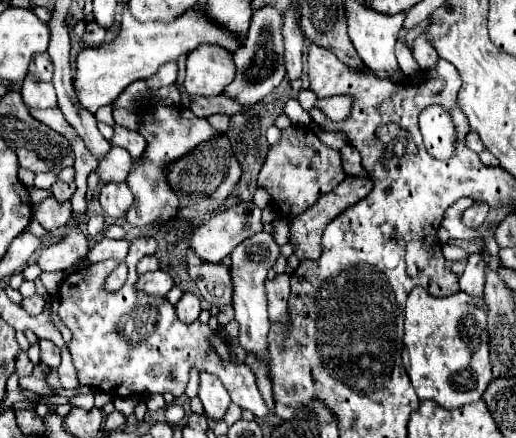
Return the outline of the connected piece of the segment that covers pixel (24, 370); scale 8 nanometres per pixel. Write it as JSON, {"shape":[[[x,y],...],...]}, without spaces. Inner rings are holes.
{"shape":[[[19,351],[19,355],[17,355],[17,373],[19,373],[19,377],[25,377],[25,375],[31,375],[33,373],[33,363],[31,363],[31,359],[27,357],[27,351]]]}

